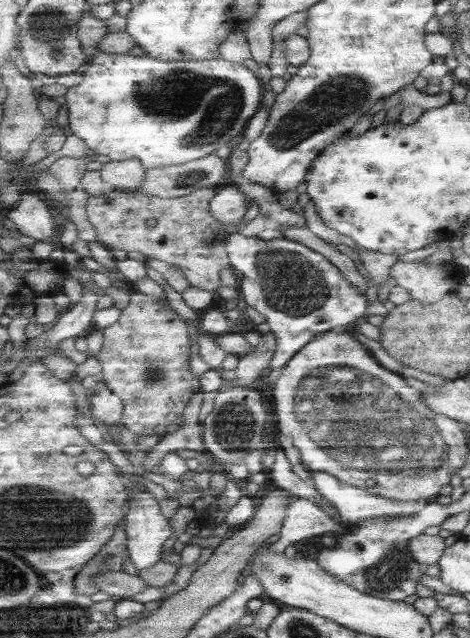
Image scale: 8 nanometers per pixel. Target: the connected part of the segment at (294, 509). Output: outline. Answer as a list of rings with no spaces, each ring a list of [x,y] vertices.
[[[294,498],[290,501],[279,539],[271,543],[269,549],[284,553],[296,541],[302,541],[302,539],[308,539],[314,535],[322,536],[326,533],[337,535],[346,530],[345,526],[334,521],[316,503],[306,499]]]

